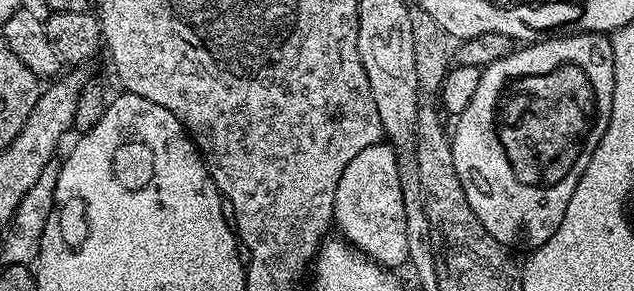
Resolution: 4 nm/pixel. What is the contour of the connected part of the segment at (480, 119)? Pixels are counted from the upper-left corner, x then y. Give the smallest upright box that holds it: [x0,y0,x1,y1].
[450,33,614,249]

